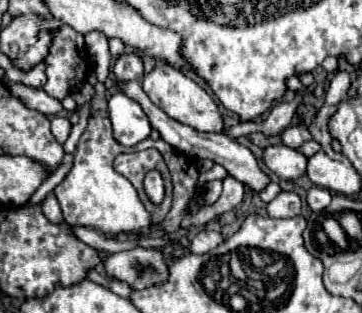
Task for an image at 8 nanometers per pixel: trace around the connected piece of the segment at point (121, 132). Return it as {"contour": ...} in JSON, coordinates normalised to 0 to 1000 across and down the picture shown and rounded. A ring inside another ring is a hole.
{"contour":[[[318,297],[301,316],[296,355],[301,355],[307,399],[312,399],[312,438],[334,463],[367,470],[384,450],[412,438],[412,425],[417,425],[412,380],[401,374],[401,361],[395,361],[390,335],[378,335],[378,323],[345,310],[340,297]]]}

